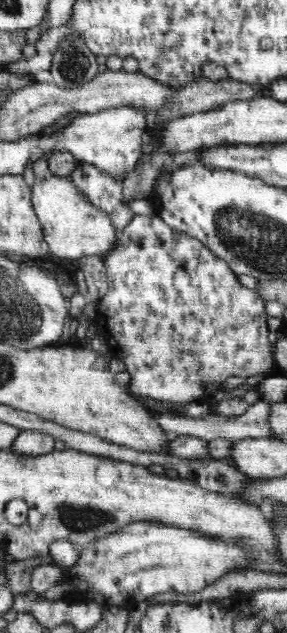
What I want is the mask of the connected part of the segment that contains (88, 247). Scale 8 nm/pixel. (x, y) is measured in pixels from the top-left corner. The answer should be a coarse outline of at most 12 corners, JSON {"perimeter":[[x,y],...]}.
{"perimeter":[[68,177],[31,186],[50,254],[104,258],[110,213]]}

